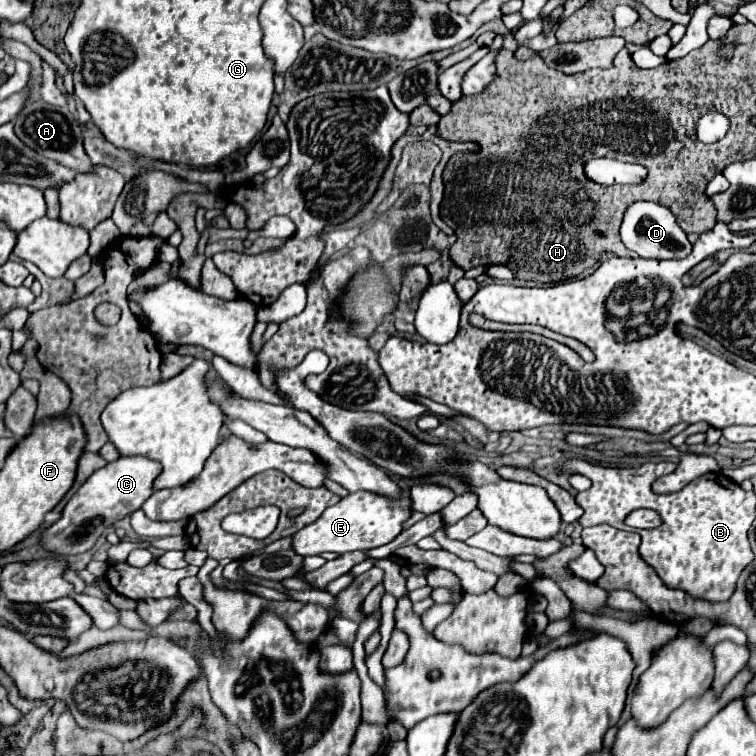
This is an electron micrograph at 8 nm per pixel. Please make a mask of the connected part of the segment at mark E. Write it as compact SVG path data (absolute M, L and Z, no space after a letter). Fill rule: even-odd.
M355 492L341 498L335 506L329 506L315 522L307 524L299 532L293 534L293 550L299 556L315 556L323 552L355 552L355 550L369 550L391 542L399 532L405 518L409 518L411 498L405 492L405 500L387 500L379 494L369 492Z

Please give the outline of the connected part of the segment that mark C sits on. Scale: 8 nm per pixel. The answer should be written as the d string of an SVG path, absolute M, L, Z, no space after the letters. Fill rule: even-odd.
M117 458L115 462L93 472L87 478L87 482L67 502L61 518L47 530L43 530L41 534L43 550L57 556L73 556L91 550L97 538L111 524L141 508L141 504L153 494L151 490L153 480L157 478L159 472L161 468L157 466L157 462L147 458Z

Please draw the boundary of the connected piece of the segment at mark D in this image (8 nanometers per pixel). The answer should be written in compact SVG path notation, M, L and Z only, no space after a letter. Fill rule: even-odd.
M633 202L623 216L621 224L621 240L623 244L637 252L641 258L653 258L653 260L677 260L685 258L691 252L691 242L687 240L687 234L677 224L673 212L667 206L661 206L657 202Z

